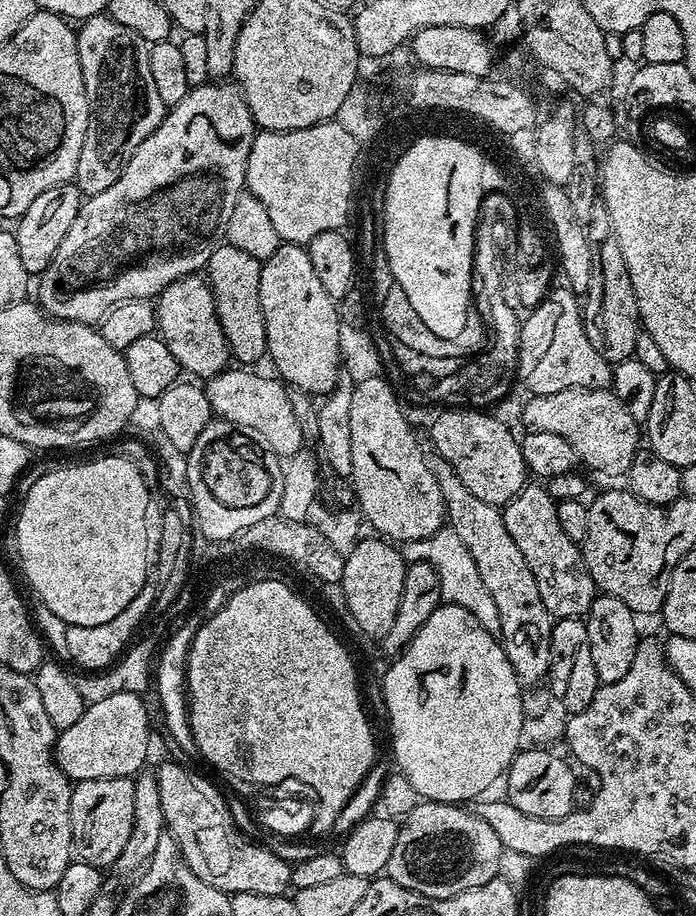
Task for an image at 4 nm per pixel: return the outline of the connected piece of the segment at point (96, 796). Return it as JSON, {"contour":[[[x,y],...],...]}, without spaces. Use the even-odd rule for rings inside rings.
{"contour":[[[94,778],[77,780],[70,798],[70,830],[75,859],[101,870],[108,870],[122,854],[134,827],[134,779]]]}

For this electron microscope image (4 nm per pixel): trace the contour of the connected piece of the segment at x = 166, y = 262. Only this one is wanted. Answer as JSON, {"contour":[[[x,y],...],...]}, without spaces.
{"contour":[[[209,82],[189,90],[186,98],[182,98],[182,102],[178,102],[174,107],[165,111],[164,121],[156,127],[154,134],[147,136],[138,146],[138,150],[134,150],[134,154],[122,170],[118,182],[114,182],[114,186],[106,186],[106,190],[102,190],[102,194],[94,194],[81,203],[78,218],[74,218],[70,230],[66,230],[66,238],[62,238],[62,246],[58,246],[50,266],[46,266],[46,270],[39,273],[40,297],[38,297],[38,303],[40,307],[54,320],[69,320],[96,326],[114,306],[127,300],[152,300],[159,297],[161,290],[170,286],[175,280],[199,273],[207,265],[212,251],[218,247],[218,237],[223,233],[226,222],[230,218],[230,210],[234,210],[234,202],[238,202],[241,192],[245,191],[246,162],[257,131],[254,118],[250,114],[250,106],[245,102],[244,95],[240,93],[239,87],[235,83]]]}

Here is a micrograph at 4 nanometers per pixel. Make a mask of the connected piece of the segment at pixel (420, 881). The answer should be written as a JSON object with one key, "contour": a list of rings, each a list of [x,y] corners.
{"contour":[[[421,802],[399,825],[400,833],[394,842],[394,854],[386,869],[387,879],[426,898],[450,898],[474,886],[499,877],[498,860],[505,848],[498,842],[486,822],[475,811],[458,804]]]}

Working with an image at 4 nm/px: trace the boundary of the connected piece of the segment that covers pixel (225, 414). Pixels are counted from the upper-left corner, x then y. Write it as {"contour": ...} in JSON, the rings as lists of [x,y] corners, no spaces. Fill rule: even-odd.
{"contour":[[[232,366],[207,381],[206,391],[208,401],[212,403],[213,413],[219,419],[235,424],[239,429],[255,434],[273,453],[277,452],[277,457],[290,457],[299,450],[305,440],[294,411],[291,410],[292,397],[289,389],[271,375],[259,376],[252,371],[256,370]]]}

